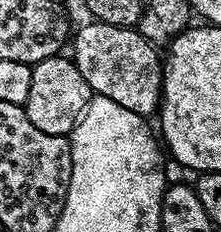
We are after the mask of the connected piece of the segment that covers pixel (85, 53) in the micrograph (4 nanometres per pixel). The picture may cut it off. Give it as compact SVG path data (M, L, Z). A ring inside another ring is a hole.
M89 22L72 36L72 59L84 74L94 96L112 98L120 106L147 118L159 111L162 103L163 57L155 45L149 44L139 34L137 27L108 25ZM159 52L159 56L158 56Z

